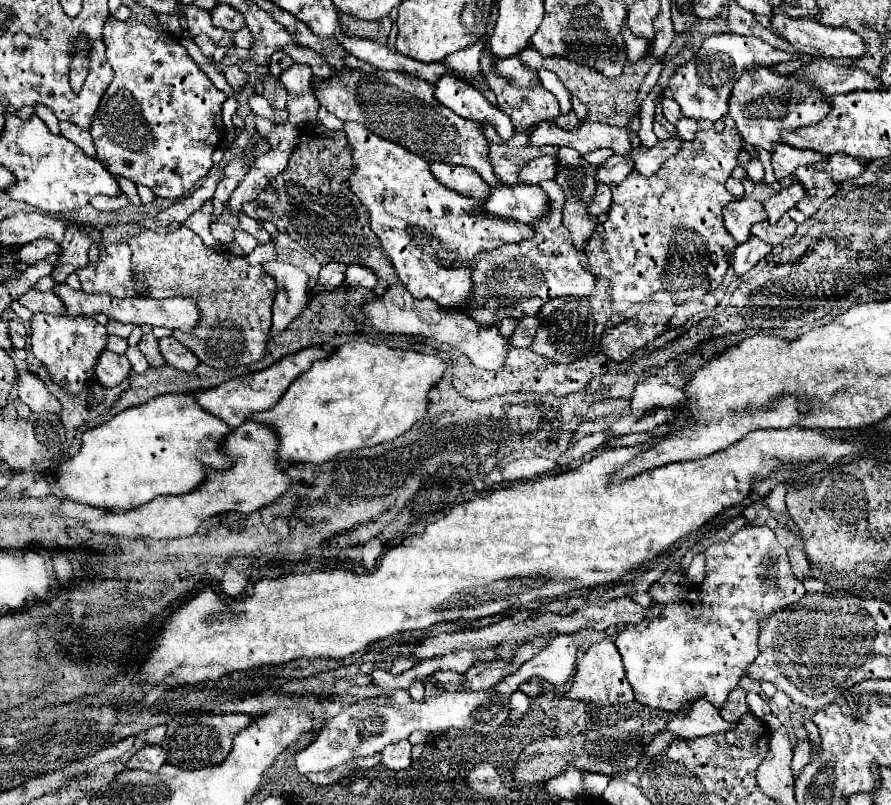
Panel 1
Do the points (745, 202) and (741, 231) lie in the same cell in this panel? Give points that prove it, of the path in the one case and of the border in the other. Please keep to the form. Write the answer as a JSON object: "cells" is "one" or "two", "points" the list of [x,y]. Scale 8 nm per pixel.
{"cells":"one","points":[[745,217]]}

